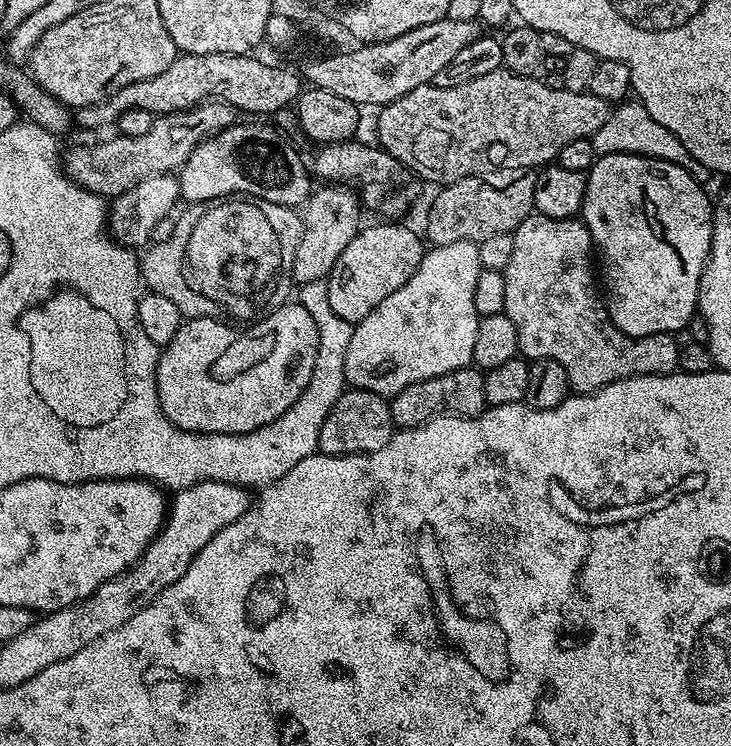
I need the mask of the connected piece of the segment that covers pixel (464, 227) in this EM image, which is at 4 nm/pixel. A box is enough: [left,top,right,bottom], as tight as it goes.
[428,168,536,245]

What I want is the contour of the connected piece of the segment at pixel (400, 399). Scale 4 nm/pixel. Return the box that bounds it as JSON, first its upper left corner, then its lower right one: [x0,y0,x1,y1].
[390,366,487,429]

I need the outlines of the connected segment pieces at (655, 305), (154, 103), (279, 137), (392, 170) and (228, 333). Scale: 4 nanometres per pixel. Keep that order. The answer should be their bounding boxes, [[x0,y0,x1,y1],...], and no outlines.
[[582,154,714,334],[74,53,303,130],[178,122,314,208],[310,139,422,218],[156,302,318,434]]

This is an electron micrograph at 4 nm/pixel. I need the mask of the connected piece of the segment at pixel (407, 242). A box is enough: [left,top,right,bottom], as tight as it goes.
[326,222,426,326]

